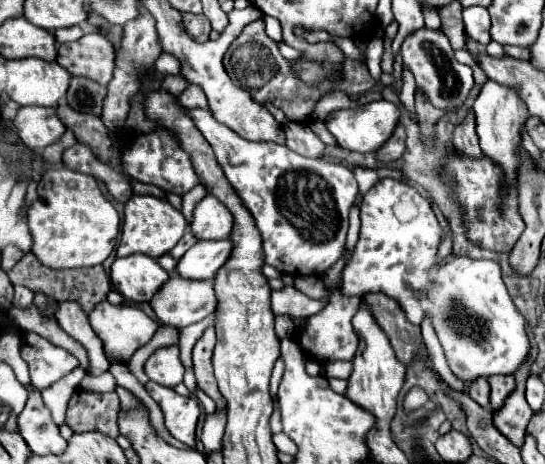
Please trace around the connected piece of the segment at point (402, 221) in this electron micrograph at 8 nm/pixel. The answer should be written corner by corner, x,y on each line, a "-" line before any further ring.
381,179
365,193
361,205
361,233
343,271
343,293
359,295
359,291
381,291
399,303
413,325
421,325
421,319
429,315
447,355
447,363
461,381
473,381
495,373
515,373
517,365
529,355
529,337
525,317
515,309
503,285
499,265
495,261
477,261
457,255
449,255
443,265
435,265
441,233
441,225
431,205
419,195
419,191
395,179

